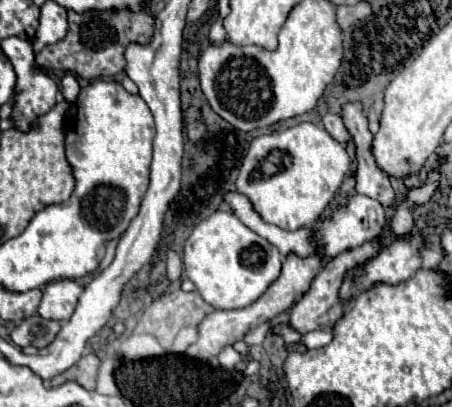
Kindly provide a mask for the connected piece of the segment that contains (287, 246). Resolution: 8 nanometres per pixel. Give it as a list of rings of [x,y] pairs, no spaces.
[[[229,191],[225,193],[225,203],[231,207],[231,211],[237,215],[237,219],[253,229],[257,235],[265,237],[271,245],[275,245],[283,257],[287,257],[289,253],[295,253],[297,257],[309,257],[309,255],[315,255],[319,253],[321,257],[327,257],[327,259],[333,259],[349,249],[357,249],[361,247],[363,243],[367,241],[375,241],[381,237],[383,229],[389,225],[387,221],[387,213],[385,213],[385,207],[379,203],[379,201],[373,201],[371,197],[365,197],[365,195],[351,195],[351,201],[327,215],[321,215],[311,227],[301,227],[297,231],[285,231],[281,227],[275,227],[275,225],[269,225],[261,219],[261,215],[253,209],[251,201],[243,195],[243,193],[237,193],[237,191]]]

